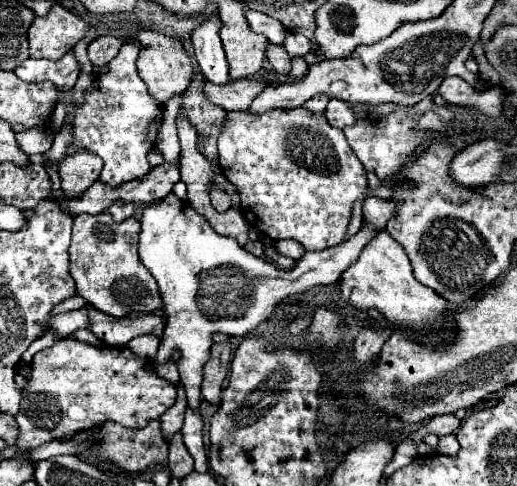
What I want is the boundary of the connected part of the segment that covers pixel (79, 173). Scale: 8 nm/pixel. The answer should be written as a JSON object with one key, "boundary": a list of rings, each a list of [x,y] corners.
{"boundary":[[[79,149],[71,155],[65,155],[65,159],[59,163],[59,177],[61,177],[61,189],[67,195],[81,195],[87,191],[87,187],[99,179],[101,173],[101,161],[95,153],[87,149]]]}

